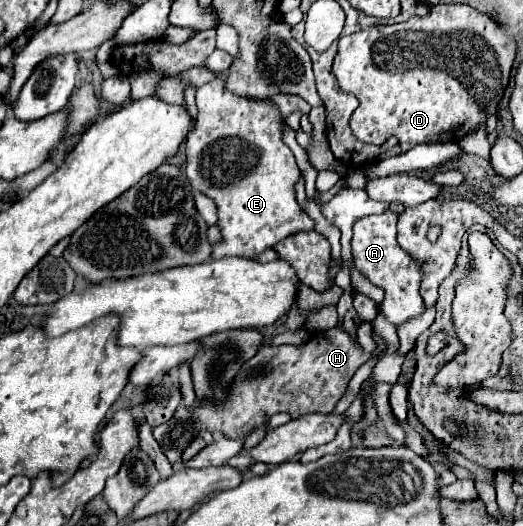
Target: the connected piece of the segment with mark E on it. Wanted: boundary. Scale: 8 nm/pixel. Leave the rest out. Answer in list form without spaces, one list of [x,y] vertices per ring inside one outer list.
[[[224,70],[206,86],[200,86],[196,92],[198,104],[198,120],[194,130],[188,134],[186,142],[186,176],[190,184],[198,188],[202,194],[212,198],[218,206],[218,226],[222,230],[222,244],[214,246],[212,258],[224,256],[242,256],[252,258],[290,234],[300,230],[314,230],[314,220],[302,212],[296,202],[294,184],[300,178],[300,170],[296,166],[292,150],[282,142],[282,124],[280,112],[270,102],[248,102],[242,96],[236,96],[226,90],[228,72]]]

